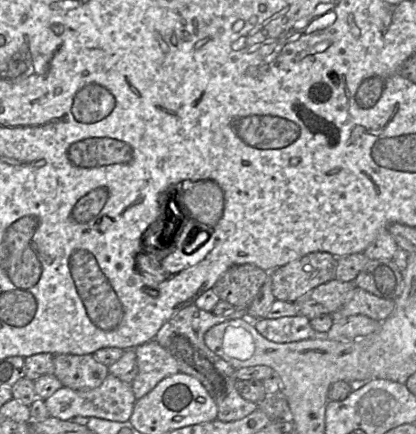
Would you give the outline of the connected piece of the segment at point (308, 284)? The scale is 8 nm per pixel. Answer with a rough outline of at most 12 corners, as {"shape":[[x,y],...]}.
{"shape":[[314,252],[270,273],[274,297],[294,303],[335,279],[337,260]]}

